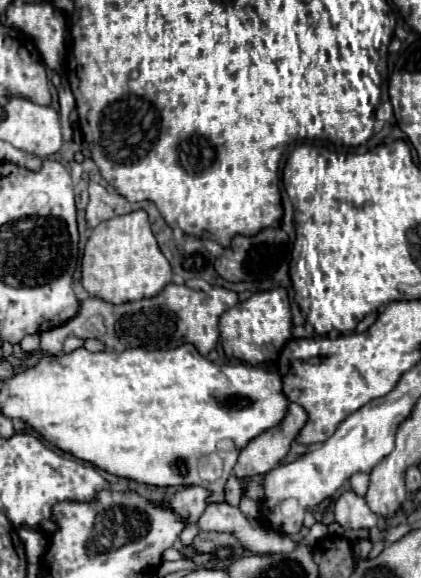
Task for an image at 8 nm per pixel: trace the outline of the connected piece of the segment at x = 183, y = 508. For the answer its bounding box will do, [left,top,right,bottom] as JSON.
[154,486,208,546]

